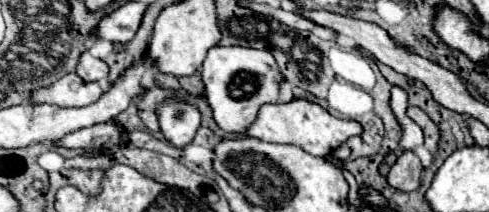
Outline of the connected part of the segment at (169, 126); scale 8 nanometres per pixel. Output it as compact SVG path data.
M175 100L163 102L157 112L163 136L171 142L171 146L183 150L193 140L201 124L201 112L191 104L179 104Z

